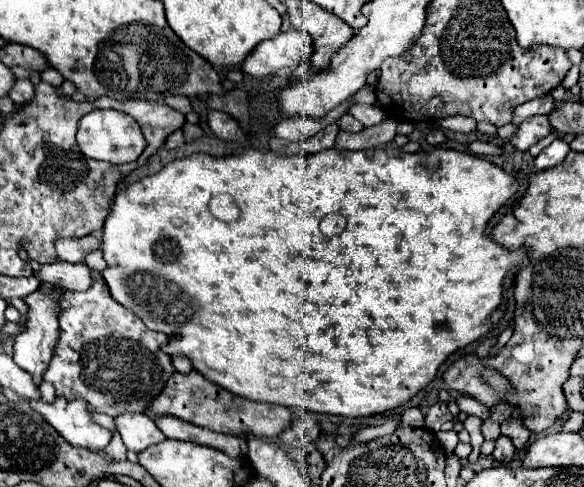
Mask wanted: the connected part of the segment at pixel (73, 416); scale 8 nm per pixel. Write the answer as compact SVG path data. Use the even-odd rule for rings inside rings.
M56 398L52 404L44 404L42 400L26 400L30 404L32 410L40 412L44 416L44 420L66 440L70 442L72 446L82 446L82 448L88 448L88 450L104 450L112 438L112 434L102 428L100 424L96 424L92 420L92 408L90 404L86 404L84 400L64 400L64 398Z

